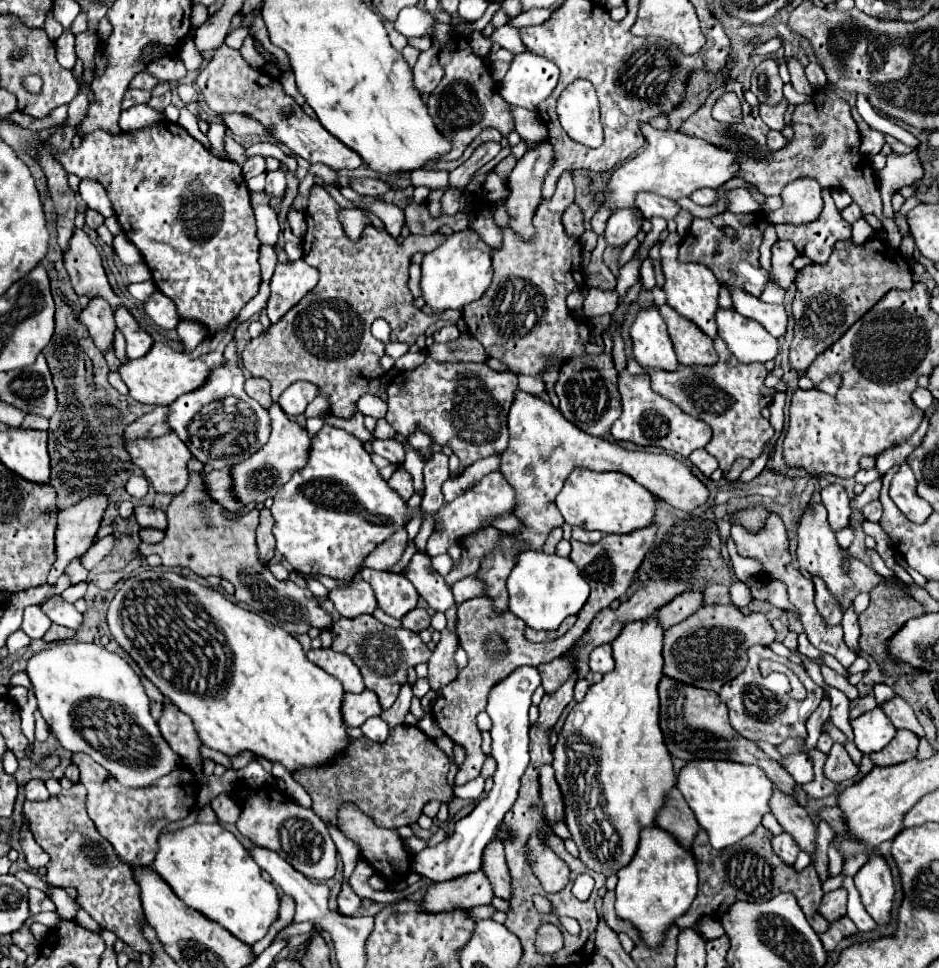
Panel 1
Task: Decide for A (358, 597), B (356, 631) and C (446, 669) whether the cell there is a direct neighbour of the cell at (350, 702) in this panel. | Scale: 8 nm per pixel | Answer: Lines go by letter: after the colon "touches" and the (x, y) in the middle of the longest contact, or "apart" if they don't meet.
A: apart
B: touches (377, 696)
C: apart

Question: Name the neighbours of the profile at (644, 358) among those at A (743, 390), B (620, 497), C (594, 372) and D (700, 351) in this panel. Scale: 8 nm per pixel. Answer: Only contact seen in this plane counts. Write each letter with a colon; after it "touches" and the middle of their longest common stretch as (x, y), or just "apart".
A: touches (665, 370)
B: apart
C: apart
D: touches (669, 335)

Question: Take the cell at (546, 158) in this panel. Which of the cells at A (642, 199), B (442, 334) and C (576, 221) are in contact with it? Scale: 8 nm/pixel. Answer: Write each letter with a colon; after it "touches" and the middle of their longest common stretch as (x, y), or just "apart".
A: apart
B: apart
C: apart

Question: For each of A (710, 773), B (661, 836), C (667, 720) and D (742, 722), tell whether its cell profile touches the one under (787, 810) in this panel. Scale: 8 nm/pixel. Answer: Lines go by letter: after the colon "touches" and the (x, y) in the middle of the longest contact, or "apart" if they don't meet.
A: touches (771, 799)
B: apart
C: touches (785, 795)
D: apart

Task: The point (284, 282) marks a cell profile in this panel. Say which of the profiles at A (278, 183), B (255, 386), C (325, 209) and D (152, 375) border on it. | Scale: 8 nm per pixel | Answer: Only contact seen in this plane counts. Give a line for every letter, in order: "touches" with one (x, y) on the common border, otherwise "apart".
A: apart
B: apart
C: touches (305, 295)
D: touches (269, 285)

